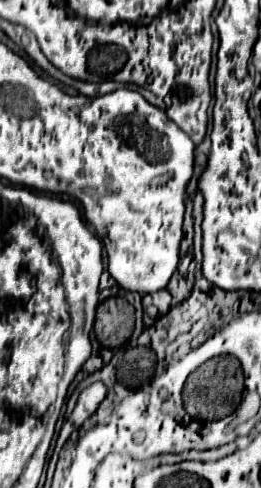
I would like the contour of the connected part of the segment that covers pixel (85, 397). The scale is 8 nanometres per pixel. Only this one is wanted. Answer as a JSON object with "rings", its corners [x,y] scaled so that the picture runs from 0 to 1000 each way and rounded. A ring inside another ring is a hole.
{"rings":[[[356,783],[349,791],[333,791],[310,807],[303,807],[303,820],[295,820],[295,832],[280,840],[280,848],[264,852],[264,861],[241,869],[234,885],[226,885],[226,898],[218,898],[218,910],[211,910],[211,934],[203,934],[203,947],[195,947],[195,967],[203,967],[203,951],[218,943],[218,930],[234,922],[234,914],[249,910],[249,902],[264,898],[264,889],[280,881],[303,881],[310,869],[372,840],[372,832],[395,824],[410,799],[402,799],[402,787],[395,783]]]}

